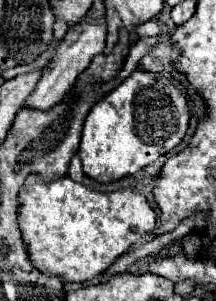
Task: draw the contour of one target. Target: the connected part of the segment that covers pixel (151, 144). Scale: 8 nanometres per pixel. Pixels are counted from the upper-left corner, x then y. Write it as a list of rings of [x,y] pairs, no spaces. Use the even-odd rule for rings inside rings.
[[[135,70],[87,114],[77,152],[83,172],[101,184],[131,176],[171,152],[183,140],[187,126],[189,106],[181,90],[159,74]]]

